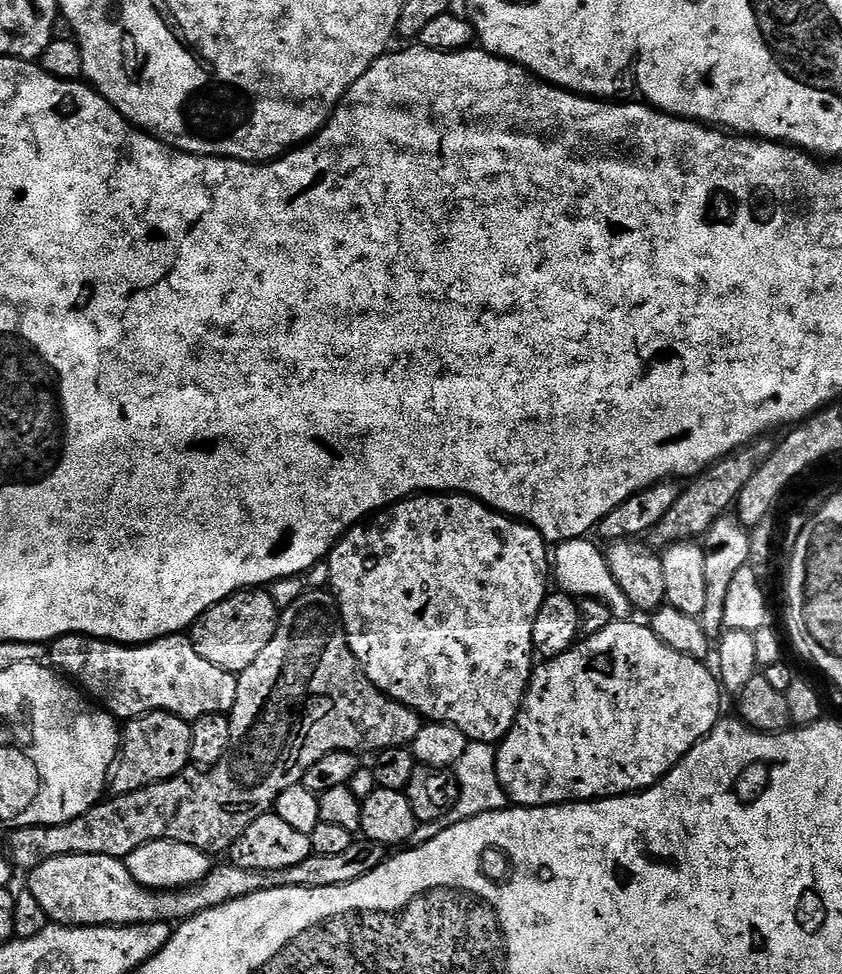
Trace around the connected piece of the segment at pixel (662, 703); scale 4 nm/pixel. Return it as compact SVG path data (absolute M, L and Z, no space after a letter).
M631 619L618 620L606 626L606 630L598 630L598 634L581 639L567 648L553 660L537 663L528 679L528 691L520 704L520 713L507 736L500 741L496 750L498 778L502 782L504 792L513 805L526 808L547 808L549 804L570 804L585 800L607 800L609 796L627 796L652 788L667 776L671 768L675 768L684 755L699 740L712 733L712 727L722 718L720 712L720 692L722 684L717 673L712 672L703 660L695 660L686 654L678 654L678 650L670 650L662 638L652 633L647 623L632 624Z

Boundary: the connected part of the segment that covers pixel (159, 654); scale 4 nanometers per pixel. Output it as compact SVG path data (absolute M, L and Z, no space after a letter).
M75 632L51 641L50 660L120 722L135 720L148 712L169 712L189 722L206 714L228 714L238 694L237 673L206 662L184 634L163 636L147 644L118 644Z

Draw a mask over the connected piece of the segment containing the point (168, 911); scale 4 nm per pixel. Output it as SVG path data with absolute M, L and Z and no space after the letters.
M353 839L350 847L342 854L313 854L306 862L298 862L298 866L290 866L290 870L246 870L235 868L231 863L225 863L225 868L213 867L208 877L201 883L183 890L160 890L143 888L130 874L127 863L114 856L59 856L42 862L42 866L31 869L32 884L30 891L38 898L39 905L46 910L49 921L53 924L66 924L70 928L89 928L99 924L149 924L155 920L183 922L198 913L214 906L222 906L228 900L237 900L262 890L285 888L286 886L302 886L303 888L321 888L322 886L342 886L370 874L383 864L386 859L385 845L365 840Z

